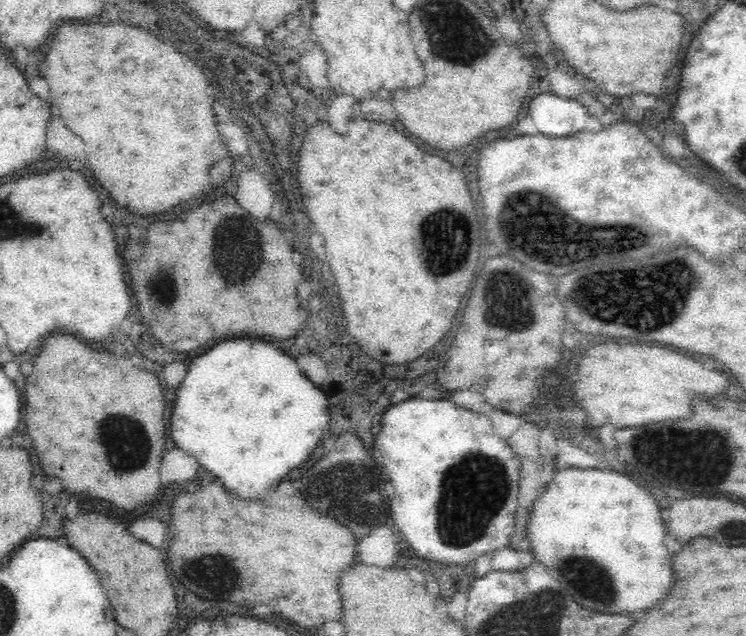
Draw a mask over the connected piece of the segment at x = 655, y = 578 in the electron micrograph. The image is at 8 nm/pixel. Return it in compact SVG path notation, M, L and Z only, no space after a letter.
M564 467L559 471L556 471L551 478L551 481L546 485L546 488L541 492L541 496L533 506L533 511L531 512L531 517L529 518L527 524L527 534L528 538L531 542L531 551L533 551L533 555L537 558L548 570L548 574L552 578L555 578L565 590L566 594L570 595L574 601L578 603L578 605L590 610L594 611L594 613L602 613L602 614L632 614L632 612L636 612L636 610L642 610L642 612L646 612L646 610L652 610L656 604L660 604L658 600L664 600L666 596L668 596L668 592L670 592L670 588L674 586L674 572L672 572L672 566L670 566L670 552L666 550L666 546L664 546L664 520L662 520L662 516L660 516L660 506L658 506L658 502L656 499L652 498L644 488L640 488L640 483L636 478L632 478L630 474L634 474L634 472L627 474L620 474L617 471L614 471L614 468L610 470L598 470L598 469L577 469L574 467Z

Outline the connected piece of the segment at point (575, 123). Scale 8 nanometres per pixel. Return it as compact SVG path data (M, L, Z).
M554 93L537 94L528 114L540 132L548 136L574 136L588 128L591 115L579 101L564 99Z

